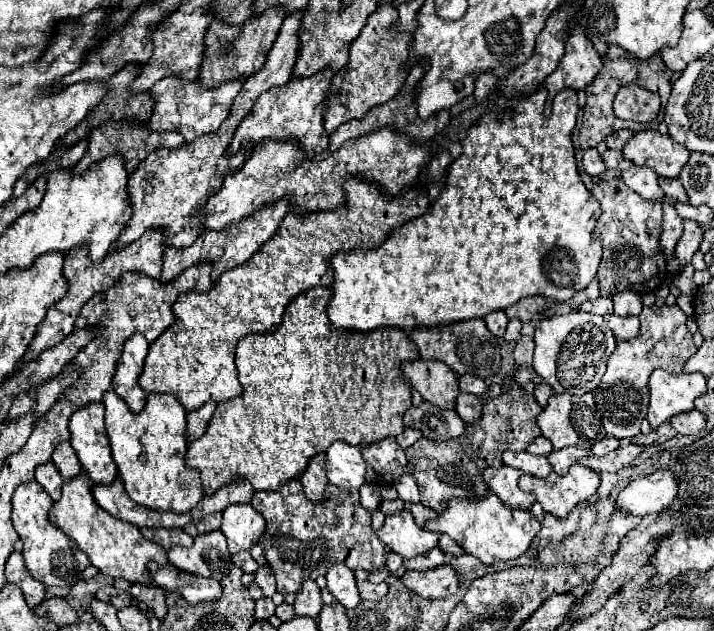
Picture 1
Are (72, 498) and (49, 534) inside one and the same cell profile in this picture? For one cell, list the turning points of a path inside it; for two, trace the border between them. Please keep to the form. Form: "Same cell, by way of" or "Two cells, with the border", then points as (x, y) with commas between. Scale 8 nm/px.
Two cells, with the border (54, 502), (53, 506), (49, 509), (49, 521), (57, 529), (65, 533), (68, 538), (76, 541), (81, 551), (85, 553)

